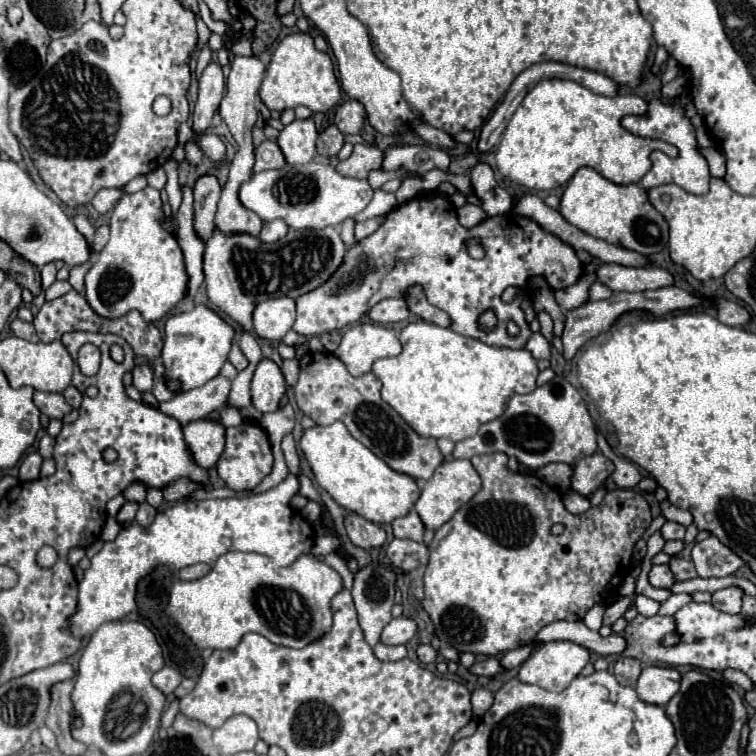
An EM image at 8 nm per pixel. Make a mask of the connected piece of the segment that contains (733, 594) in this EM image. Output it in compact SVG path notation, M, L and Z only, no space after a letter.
M722 588L712 594L712 606L716 606L720 612L726 614L740 614L742 606L742 590L740 588Z

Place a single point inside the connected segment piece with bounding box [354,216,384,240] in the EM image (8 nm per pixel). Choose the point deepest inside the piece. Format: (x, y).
(363, 229)

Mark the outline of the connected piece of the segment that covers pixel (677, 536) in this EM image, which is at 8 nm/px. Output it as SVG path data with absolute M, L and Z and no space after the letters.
M666 522L662 526L662 536L664 536L664 540L682 540L684 538L684 530L686 528L676 524L676 522Z

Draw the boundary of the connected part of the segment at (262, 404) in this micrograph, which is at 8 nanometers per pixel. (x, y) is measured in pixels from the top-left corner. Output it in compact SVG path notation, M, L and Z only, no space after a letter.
M262 358L256 366L250 390L252 390L252 406L258 412L262 414L276 412L278 402L286 392L286 382L280 366L270 358Z

